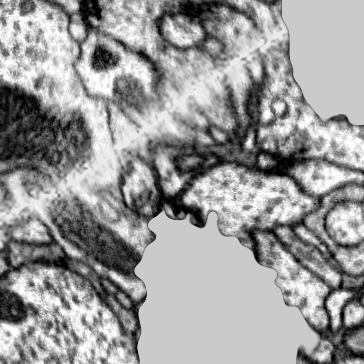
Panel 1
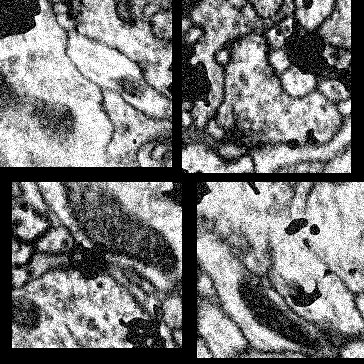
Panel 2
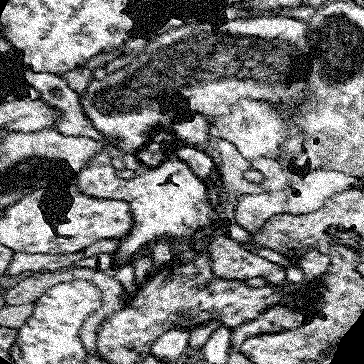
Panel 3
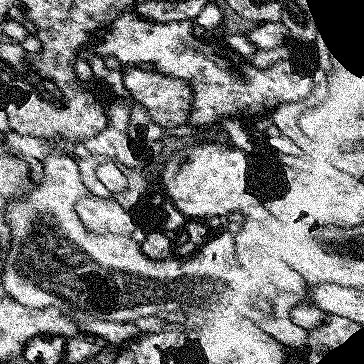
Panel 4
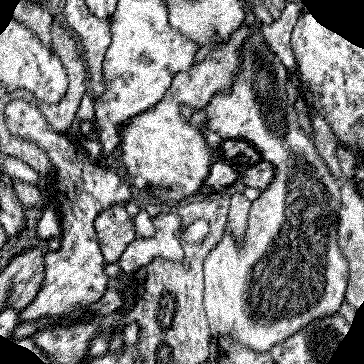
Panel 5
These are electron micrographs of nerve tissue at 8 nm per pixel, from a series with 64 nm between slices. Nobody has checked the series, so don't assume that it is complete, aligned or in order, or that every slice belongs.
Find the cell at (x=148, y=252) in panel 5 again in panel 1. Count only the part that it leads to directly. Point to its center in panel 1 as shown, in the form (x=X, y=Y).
(x=104, y=68)

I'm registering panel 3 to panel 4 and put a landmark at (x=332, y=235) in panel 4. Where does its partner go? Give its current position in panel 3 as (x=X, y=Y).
(x=25, y=188)

